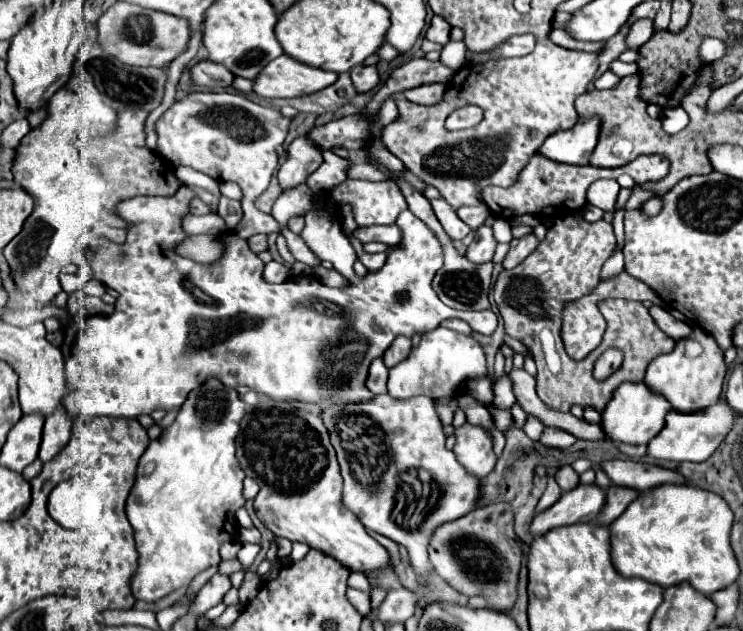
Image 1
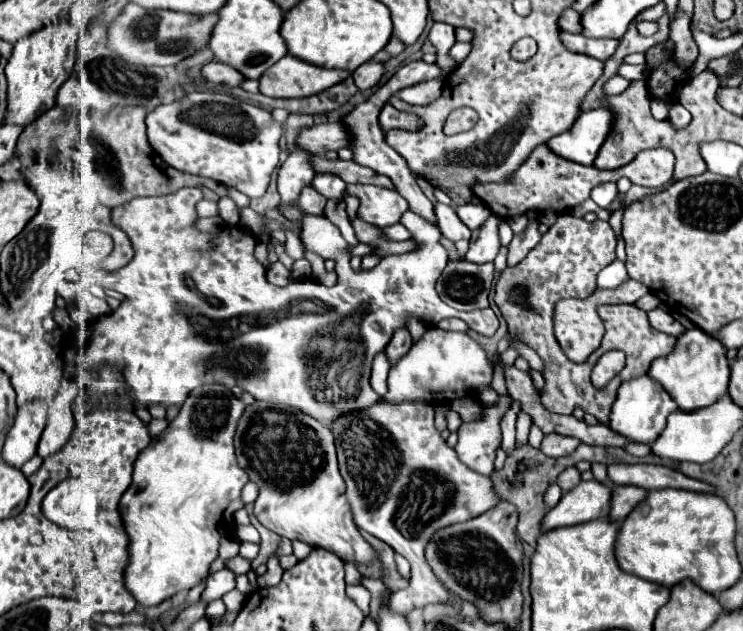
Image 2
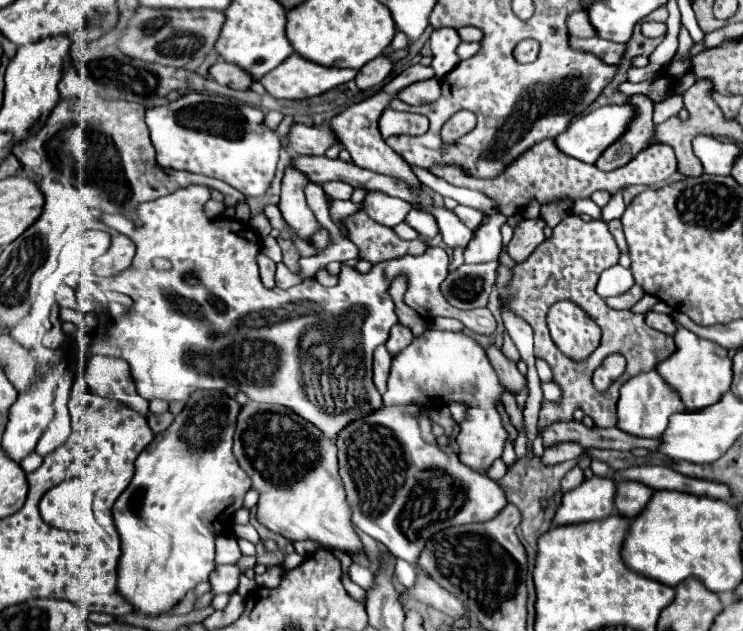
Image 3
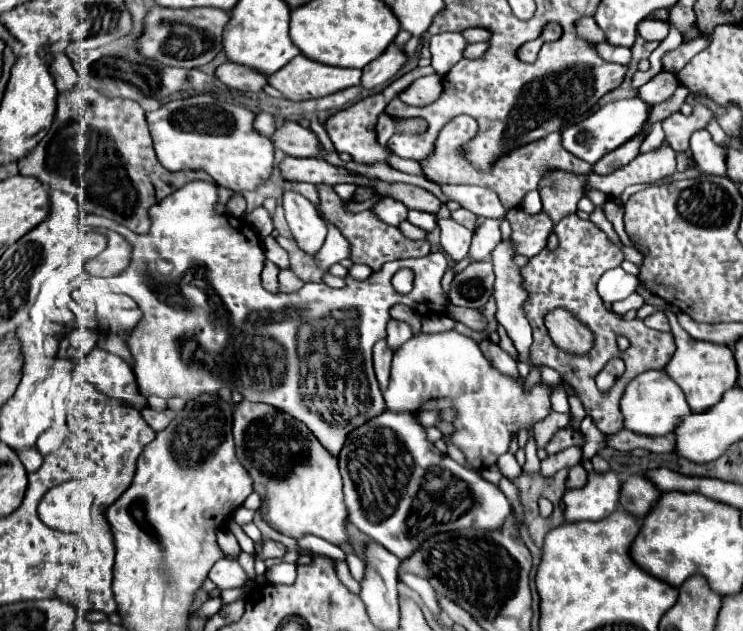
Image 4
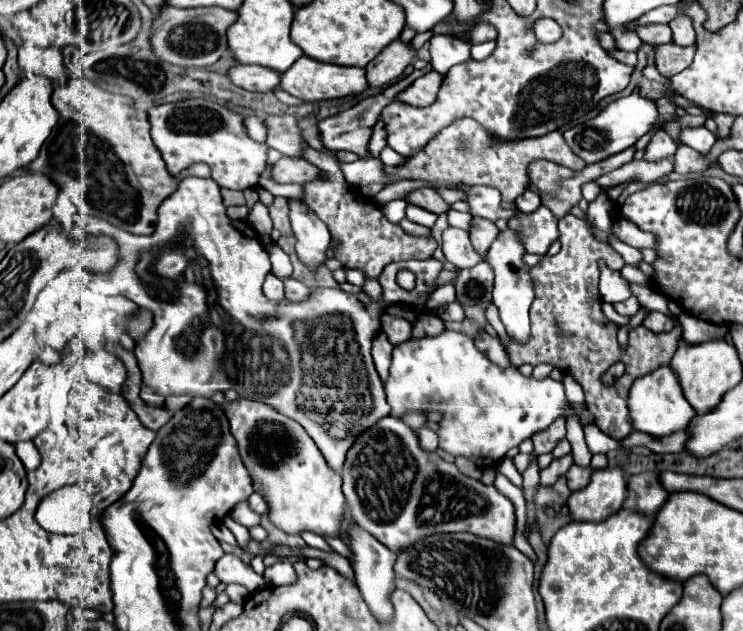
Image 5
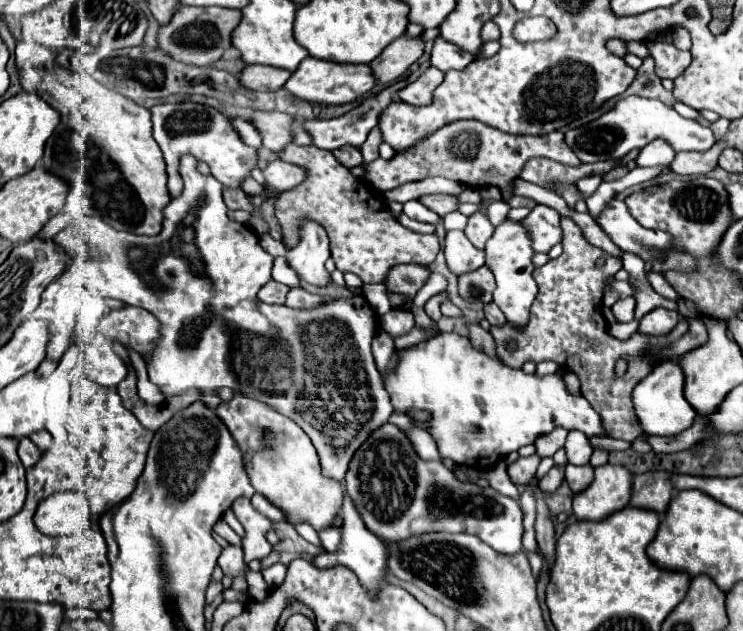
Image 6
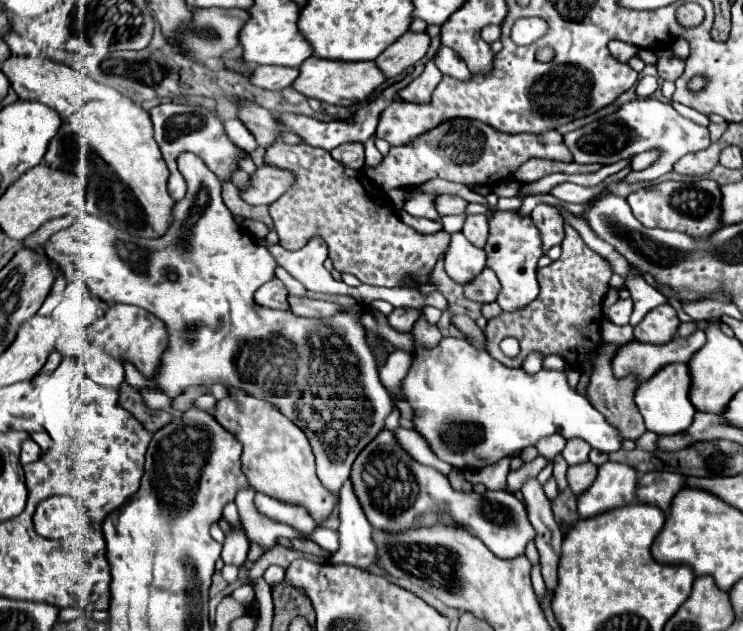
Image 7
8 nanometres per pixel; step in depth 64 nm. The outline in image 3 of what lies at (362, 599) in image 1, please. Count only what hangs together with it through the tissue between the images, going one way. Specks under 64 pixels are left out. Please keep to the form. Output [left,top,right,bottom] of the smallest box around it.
[342,576,364,602]

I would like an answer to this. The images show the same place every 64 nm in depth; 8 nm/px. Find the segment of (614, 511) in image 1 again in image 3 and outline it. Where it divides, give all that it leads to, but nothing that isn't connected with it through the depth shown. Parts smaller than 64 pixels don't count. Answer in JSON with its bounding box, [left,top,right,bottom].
[614,480,654,520]

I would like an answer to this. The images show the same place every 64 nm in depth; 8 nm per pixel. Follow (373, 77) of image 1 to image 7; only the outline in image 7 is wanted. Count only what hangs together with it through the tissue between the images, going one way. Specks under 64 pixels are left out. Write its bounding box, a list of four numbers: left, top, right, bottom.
[376,30,430,78]

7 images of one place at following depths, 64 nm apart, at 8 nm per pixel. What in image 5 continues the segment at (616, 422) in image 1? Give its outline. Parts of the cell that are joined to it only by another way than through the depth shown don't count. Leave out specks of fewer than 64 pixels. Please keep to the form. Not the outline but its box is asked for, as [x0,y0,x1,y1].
[628,364,696,436]

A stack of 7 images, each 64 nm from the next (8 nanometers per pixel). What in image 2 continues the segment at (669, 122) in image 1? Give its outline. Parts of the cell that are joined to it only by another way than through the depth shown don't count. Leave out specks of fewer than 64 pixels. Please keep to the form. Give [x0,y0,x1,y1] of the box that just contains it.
[670,106,690,126]

